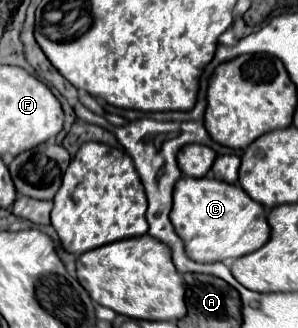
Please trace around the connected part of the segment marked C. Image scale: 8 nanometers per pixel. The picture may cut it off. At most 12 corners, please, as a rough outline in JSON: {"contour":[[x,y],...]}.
{"contour":[[182,176],[172,226],[190,260],[264,246],[266,210],[240,186]]}

